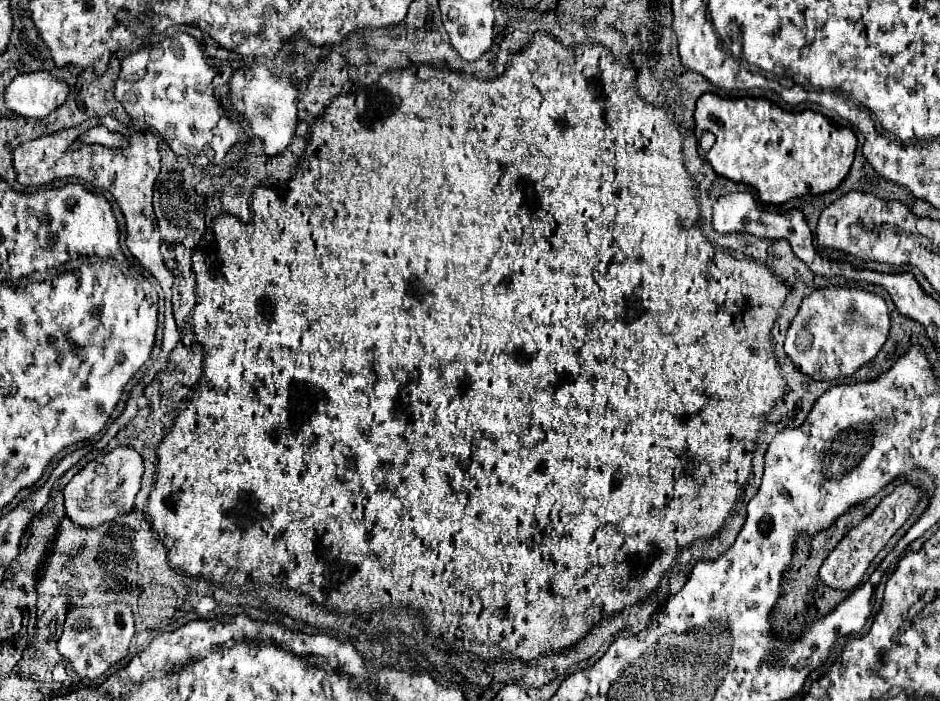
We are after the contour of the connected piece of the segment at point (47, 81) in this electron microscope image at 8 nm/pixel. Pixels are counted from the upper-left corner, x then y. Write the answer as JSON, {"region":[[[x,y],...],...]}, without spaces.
{"region":[[[48,72],[18,74],[4,90],[4,104],[18,116],[46,118],[68,94],[68,86]]]}

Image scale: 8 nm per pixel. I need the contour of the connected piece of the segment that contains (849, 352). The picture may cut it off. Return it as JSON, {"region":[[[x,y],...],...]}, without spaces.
{"region":[[[826,286],[808,294],[786,332],[784,350],[794,366],[814,380],[834,380],[852,376],[860,366],[870,362],[884,346],[890,330],[890,316],[884,298],[876,292]]]}

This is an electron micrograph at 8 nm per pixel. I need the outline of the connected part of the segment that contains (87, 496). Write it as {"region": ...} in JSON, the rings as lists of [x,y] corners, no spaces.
{"region":[[[116,446],[108,454],[94,458],[64,488],[64,506],[68,518],[82,528],[94,528],[122,512],[130,512],[140,490],[142,472],[142,456],[130,446]]]}

